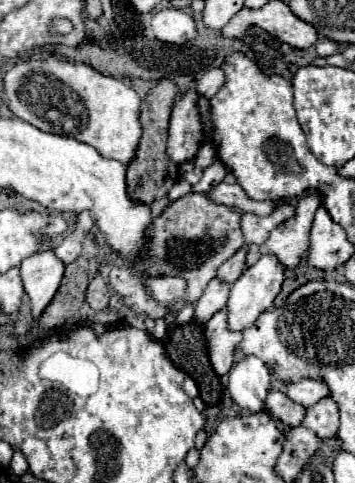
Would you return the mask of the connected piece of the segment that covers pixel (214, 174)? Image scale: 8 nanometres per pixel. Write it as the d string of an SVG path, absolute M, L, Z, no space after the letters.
M216 161L208 169L204 169L204 177L190 189L192 193L208 193L214 185L218 185L228 173L228 167L222 161Z

